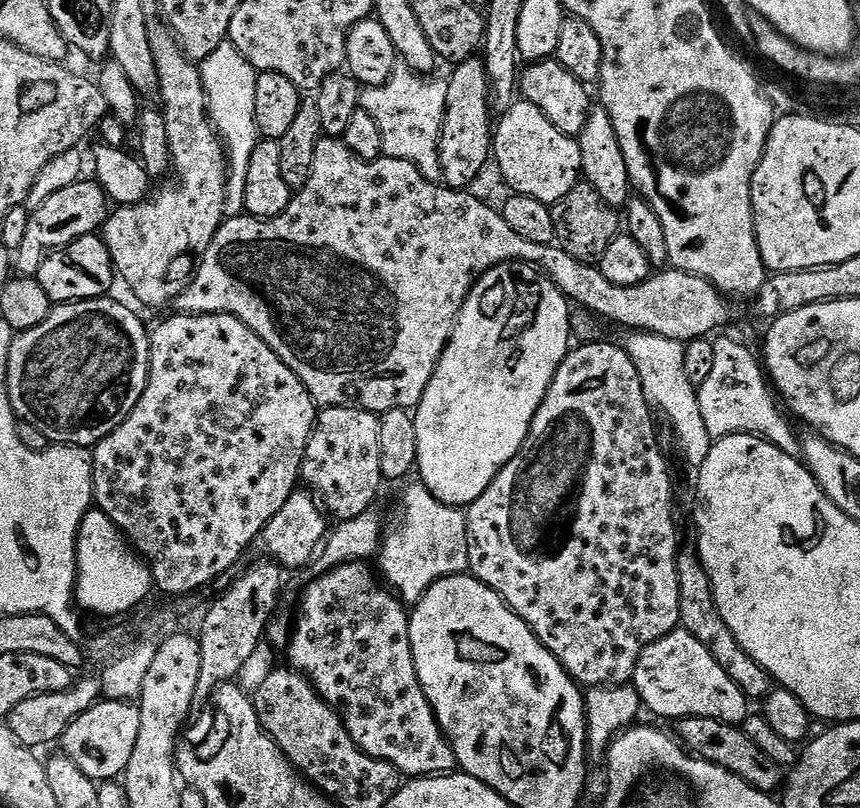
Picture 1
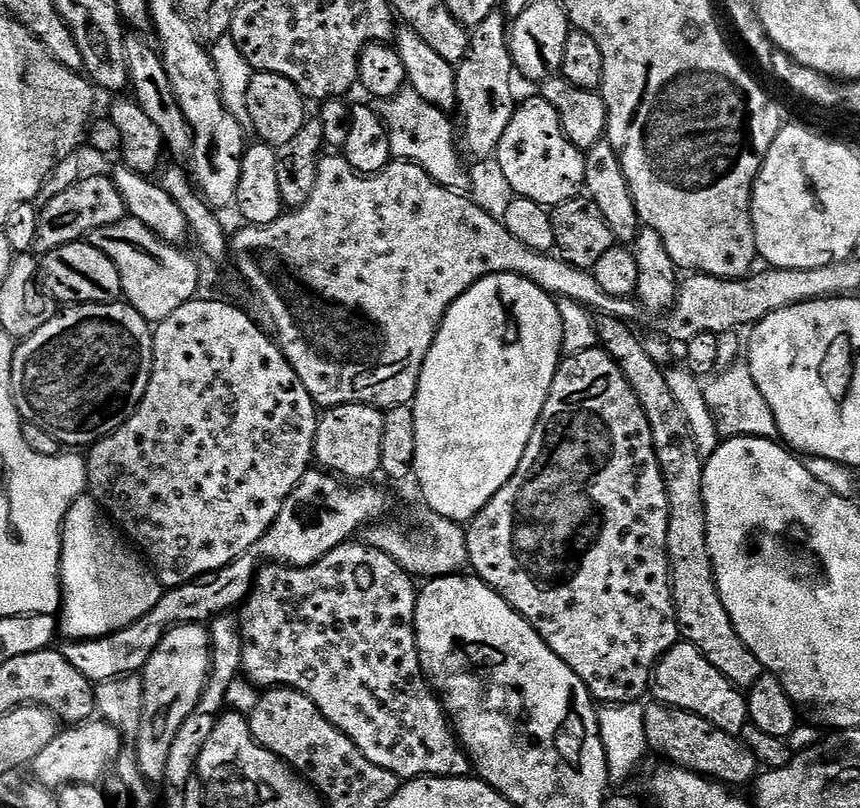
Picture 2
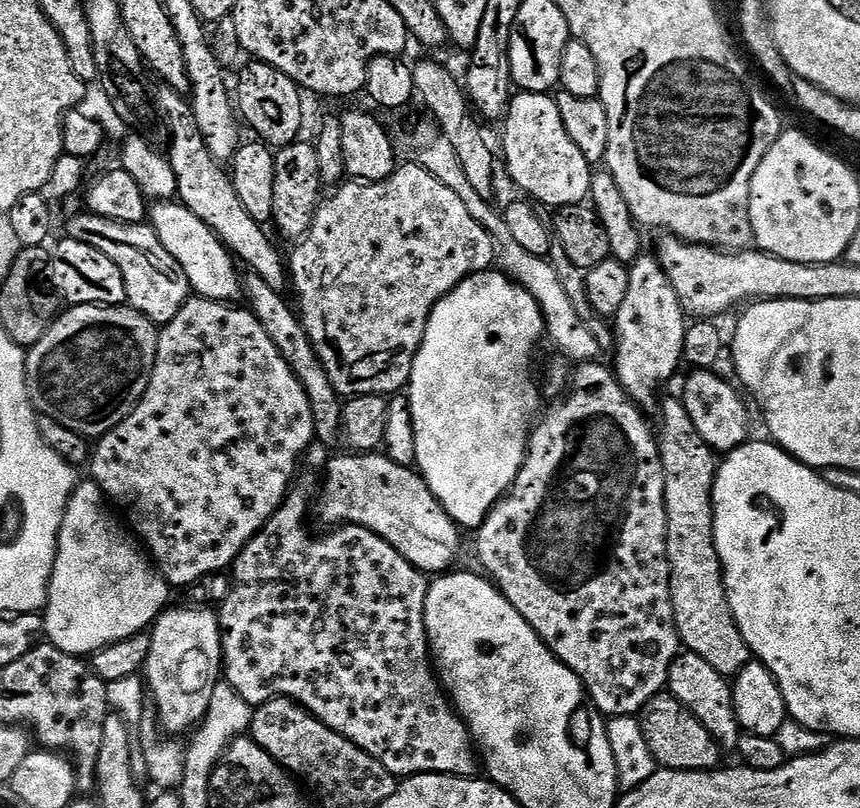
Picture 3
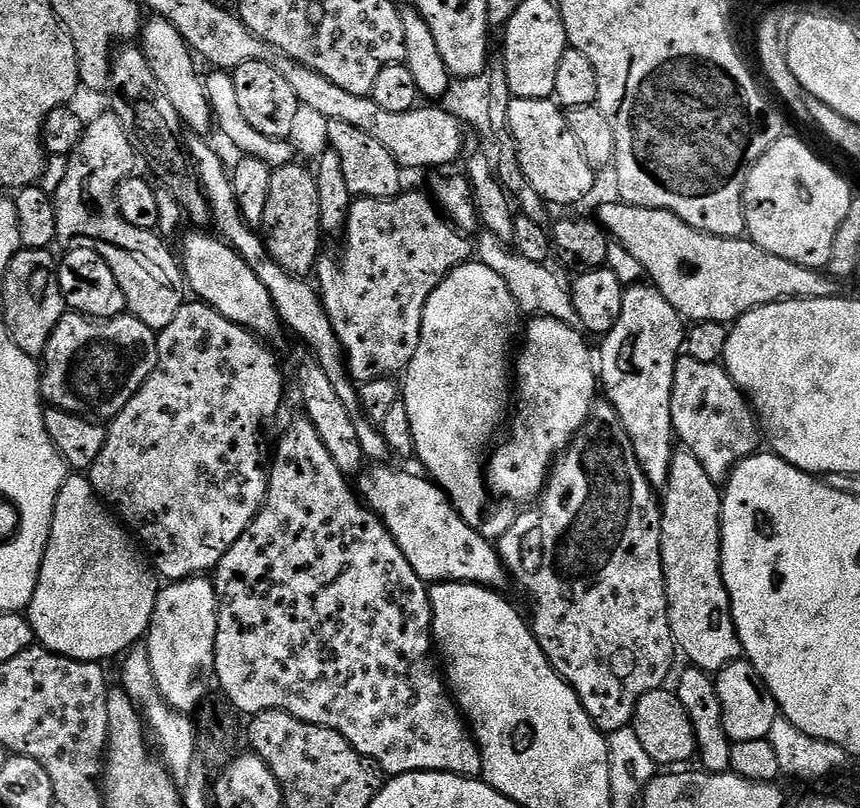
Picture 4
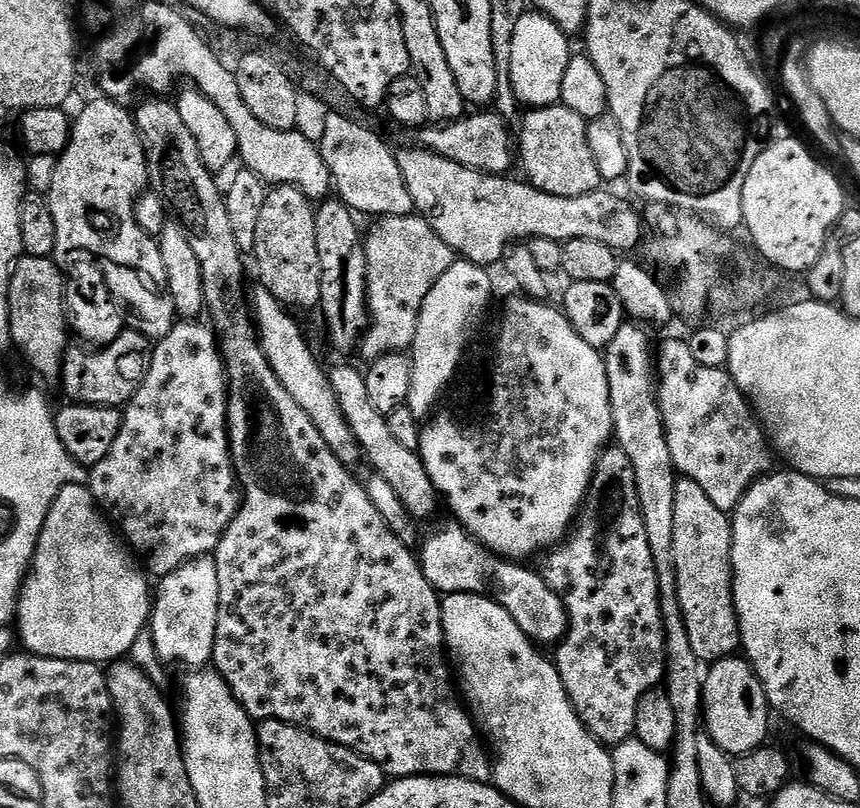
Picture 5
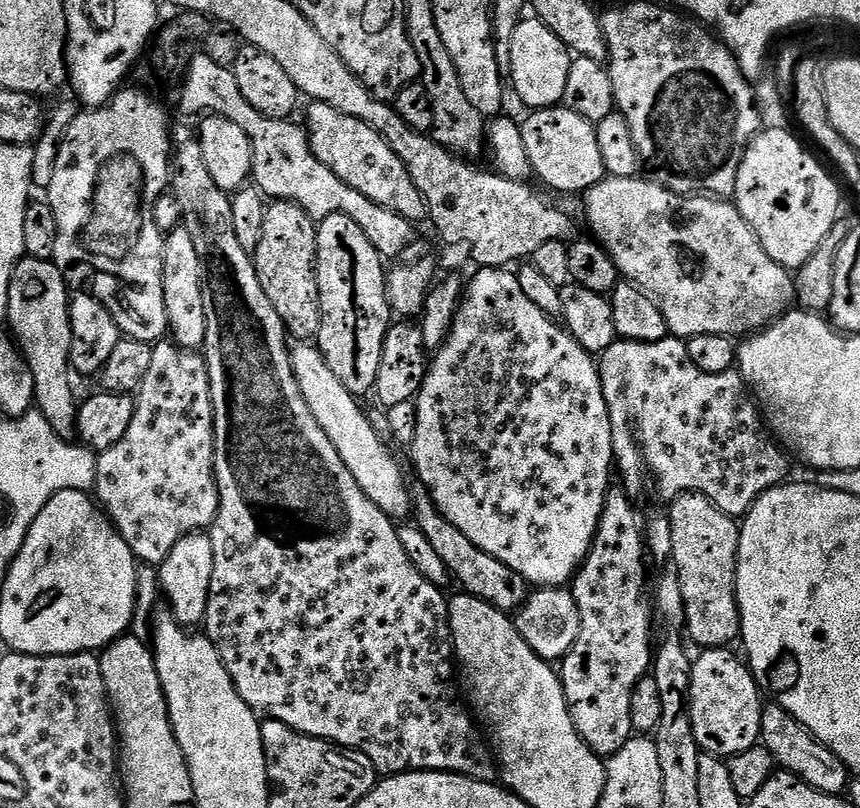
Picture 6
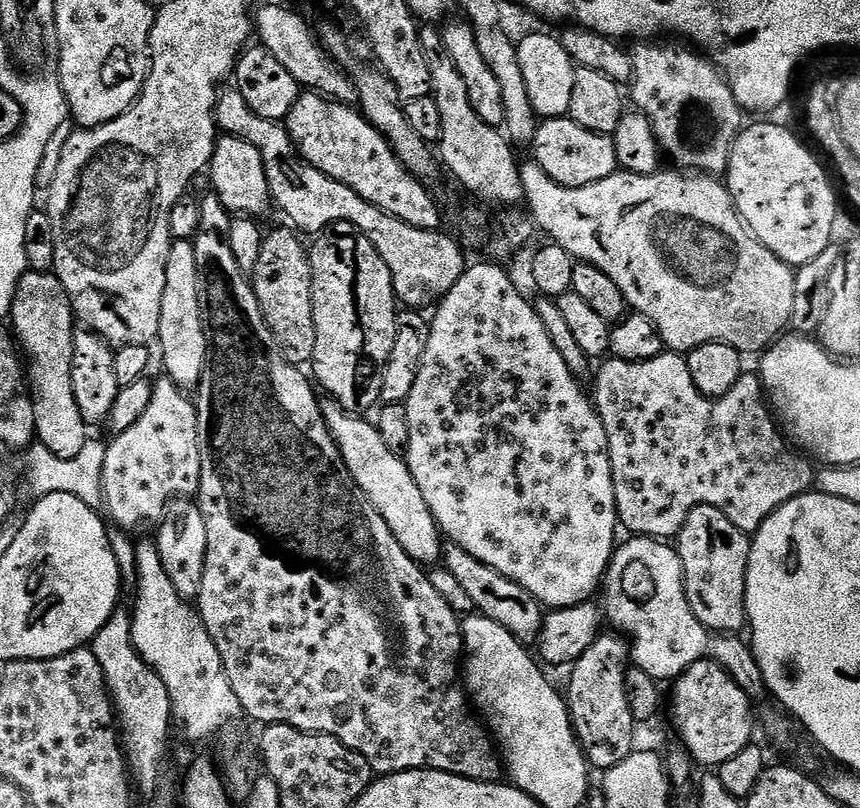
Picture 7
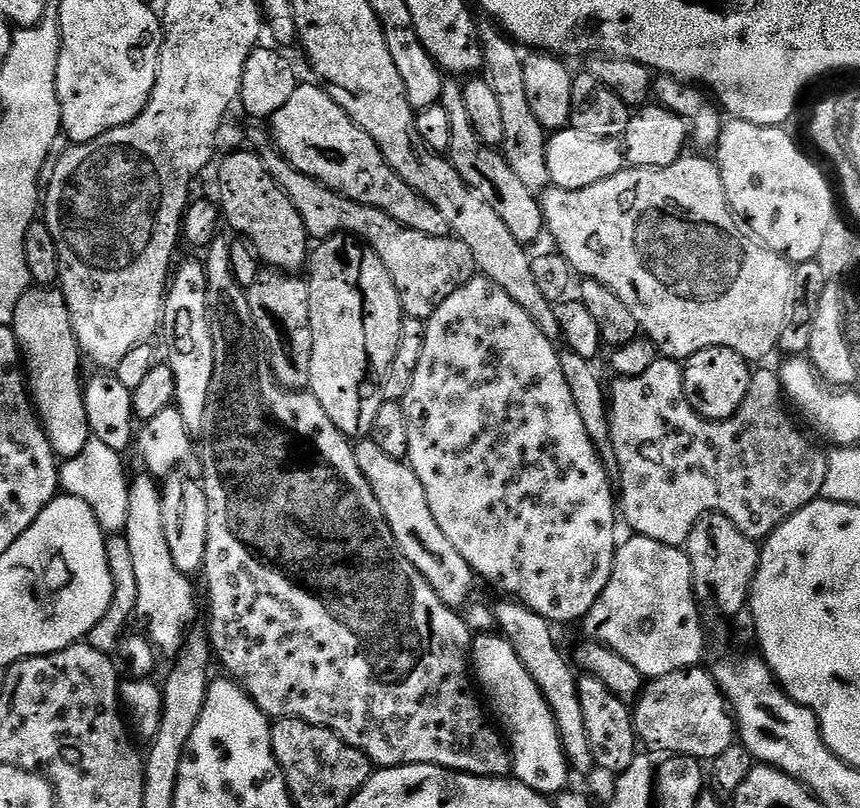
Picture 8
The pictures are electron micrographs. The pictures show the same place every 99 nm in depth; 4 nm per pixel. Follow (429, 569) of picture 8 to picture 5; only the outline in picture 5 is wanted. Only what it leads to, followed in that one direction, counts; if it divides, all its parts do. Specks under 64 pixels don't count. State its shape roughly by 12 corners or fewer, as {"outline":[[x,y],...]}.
{"outline":[[250,292],[260,348],[278,382],[349,466],[360,444],[295,315]]}

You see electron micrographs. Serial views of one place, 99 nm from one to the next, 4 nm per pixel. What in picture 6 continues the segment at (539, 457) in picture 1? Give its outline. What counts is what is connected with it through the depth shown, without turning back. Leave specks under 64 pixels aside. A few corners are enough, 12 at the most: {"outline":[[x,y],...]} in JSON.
{"outline":[[608,489],[558,675],[595,756],[633,739],[654,659],[646,537]]}

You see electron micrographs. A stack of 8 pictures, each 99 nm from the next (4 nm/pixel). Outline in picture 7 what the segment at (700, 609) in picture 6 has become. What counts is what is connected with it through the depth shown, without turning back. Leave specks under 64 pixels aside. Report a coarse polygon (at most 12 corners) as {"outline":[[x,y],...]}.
{"outline":[[690,510],[674,547],[694,618],[743,633],[752,549],[722,510]]}

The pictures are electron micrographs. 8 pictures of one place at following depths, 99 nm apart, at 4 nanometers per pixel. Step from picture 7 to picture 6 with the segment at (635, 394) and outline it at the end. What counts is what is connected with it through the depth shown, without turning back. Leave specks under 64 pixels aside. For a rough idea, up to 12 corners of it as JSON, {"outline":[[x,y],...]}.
{"outline":[[599,353],[614,464],[743,518],[789,479],[739,371]]}

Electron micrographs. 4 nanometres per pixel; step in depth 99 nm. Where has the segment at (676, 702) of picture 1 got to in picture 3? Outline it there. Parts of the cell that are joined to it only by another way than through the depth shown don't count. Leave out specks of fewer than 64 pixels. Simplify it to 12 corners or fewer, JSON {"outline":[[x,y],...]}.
{"outline":[[685,651],[666,688],[721,749],[742,729],[732,685],[710,662]]}

